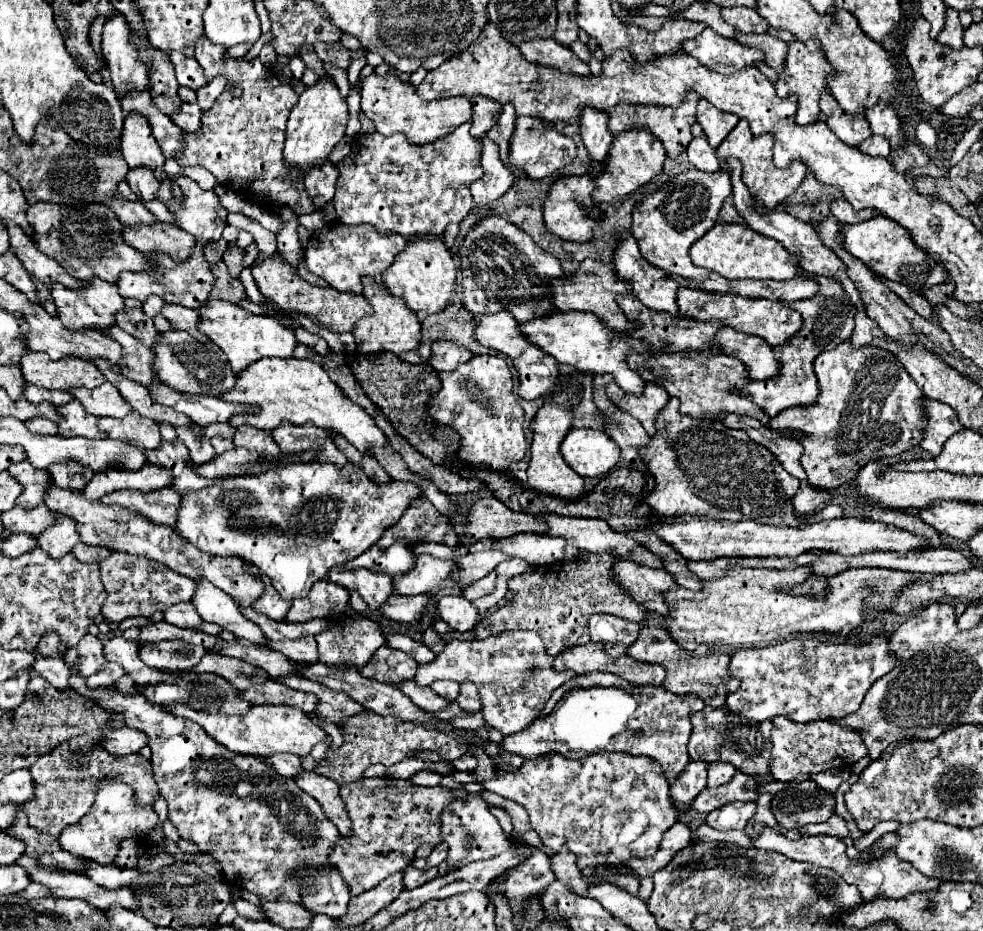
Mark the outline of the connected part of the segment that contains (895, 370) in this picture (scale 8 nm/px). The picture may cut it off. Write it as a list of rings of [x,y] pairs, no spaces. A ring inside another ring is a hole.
[[[849,340],[835,346],[835,350],[821,352],[819,358],[815,358],[815,374],[819,380],[819,398],[809,408],[787,408],[779,416],[771,420],[771,428],[795,428],[799,432],[805,432],[807,438],[803,440],[803,456],[801,464],[807,472],[807,478],[813,486],[819,488],[837,488],[845,482],[855,480],[859,468],[871,460],[879,458],[891,458],[901,456],[905,450],[911,450],[919,446],[923,440],[923,432],[927,426],[927,412],[925,412],[925,396],[919,392],[915,380],[911,380],[909,372],[891,356],[891,352],[883,348],[855,348]],[[879,394],[887,394],[887,398],[881,404],[879,410]]]

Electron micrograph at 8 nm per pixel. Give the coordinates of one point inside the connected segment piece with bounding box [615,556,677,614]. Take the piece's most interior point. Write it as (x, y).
(647, 586)

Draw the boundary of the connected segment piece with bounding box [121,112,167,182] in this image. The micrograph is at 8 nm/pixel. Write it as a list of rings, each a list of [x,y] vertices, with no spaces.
[[[129,114],[123,124],[121,136],[121,154],[131,168],[149,168],[155,172],[157,180],[167,180],[167,174],[161,172],[165,156],[151,132],[149,122],[141,114]]]

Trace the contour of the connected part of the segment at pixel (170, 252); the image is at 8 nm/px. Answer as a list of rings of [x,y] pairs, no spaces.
[[[165,222],[151,226],[141,224],[137,228],[123,226],[123,238],[139,252],[163,252],[175,262],[187,260],[191,250],[195,250],[195,238],[189,232]]]

